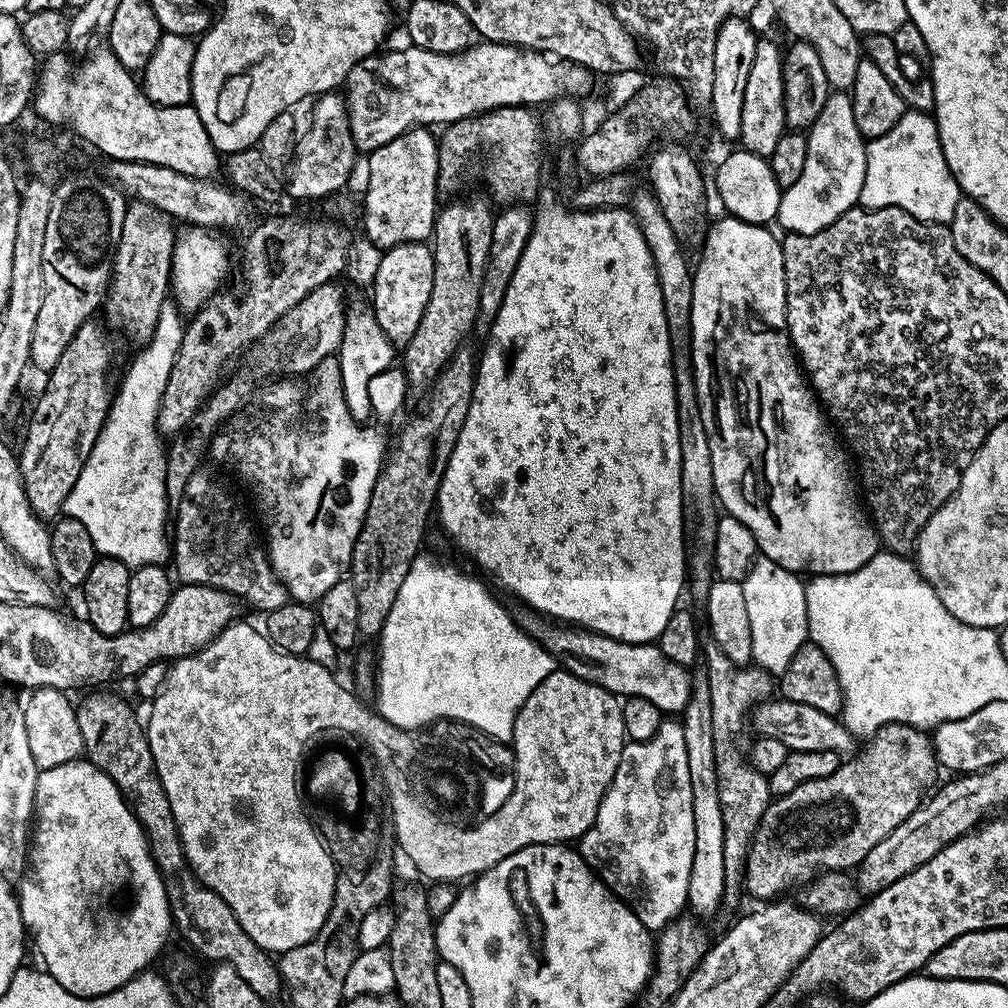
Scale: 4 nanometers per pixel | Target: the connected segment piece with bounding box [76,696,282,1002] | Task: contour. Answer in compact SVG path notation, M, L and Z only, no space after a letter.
M88 696L84 701L76 704L76 717L78 718L78 730L82 730L82 742L84 743L84 756L98 770L102 770L118 786L122 798L130 806L134 818L144 827L144 832L148 835L148 849L154 858L154 866L166 886L166 898L172 911L172 923L175 931L180 932L180 936L189 944L197 957L205 956L211 962L219 962L234 966L238 970L239 976L251 986L254 994L258 994L260 999L268 1002L271 996L281 995L282 981L277 961L263 948L257 946L254 938L242 930L238 918L234 918L234 910L218 898L214 890L210 890L201 882L194 873L192 867L188 865L188 859L182 846L182 838L178 834L178 826L174 822L174 813L170 810L170 798L166 798L166 790L162 790L162 782L158 778L158 770L154 766L154 758L150 754L148 745L148 733L145 725L138 717L132 713L132 708L120 696Z

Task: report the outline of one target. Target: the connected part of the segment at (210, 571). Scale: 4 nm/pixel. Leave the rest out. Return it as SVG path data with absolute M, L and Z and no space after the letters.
M196 472L190 478L190 482L186 482L184 496L174 510L174 564L176 560L176 572L180 575L179 583L214 587L227 592L237 601L245 600L246 603L253 604L261 614L273 612L278 606L289 603L288 591L269 564L265 549L256 548L252 524L248 521L247 514L240 509L239 502L232 497L231 490L226 485L219 484L214 477L207 476L206 472Z

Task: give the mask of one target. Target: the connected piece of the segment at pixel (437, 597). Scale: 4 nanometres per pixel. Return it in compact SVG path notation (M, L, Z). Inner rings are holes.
M427 554L414 558L378 643L375 707L386 722L405 730L423 730L435 720L450 720L482 730L496 740L511 741L518 710L533 690L558 670L558 661L520 627L514 616L512 620L474 577L447 568Z

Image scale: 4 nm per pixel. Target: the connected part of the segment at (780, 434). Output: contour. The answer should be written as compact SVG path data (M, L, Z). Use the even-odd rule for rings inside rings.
M725 215L723 219L724 220L718 221L717 224L709 230L708 237L704 240L704 249L700 252L700 265L695 265L692 274L692 289L694 290L694 298L692 299L692 377L696 380L698 406L702 410L702 426L706 426L706 438L710 438L710 462L714 462L714 486L716 487L716 498L719 507L723 509L727 515L738 518L738 522L742 522L746 525L750 530L750 534L754 534L757 549L759 549L763 555L771 558L774 562L778 562L778 566L782 566L786 570L790 570L797 574L805 574L804 572L808 572L807 574L815 574L817 576L837 576L838 574L853 572L862 566L866 566L866 562L870 562L870 558L874 558L874 554L881 551L882 545L880 543L880 535L876 533L876 526L872 523L869 513L862 503L862 496L858 491L858 480L854 475L853 461L850 459L849 453L842 447L837 433L826 423L826 416L822 411L822 405L820 401L816 399L809 381L806 379L805 373L798 363L798 357L792 346L792 339L788 337L788 319L786 318L786 278L784 277L784 245L778 239L778 236L776 240L775 234L771 232L773 230L771 227L763 224L751 224L745 220L738 219L736 216Z

